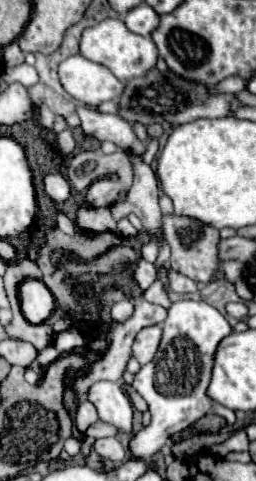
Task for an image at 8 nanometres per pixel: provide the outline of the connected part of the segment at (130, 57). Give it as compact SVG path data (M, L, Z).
M104 19L98 25L86 27L82 31L80 55L108 67L120 81L128 81L138 75L146 75L146 71L150 71L156 65L158 49L150 37L142 37L128 31L122 19Z

